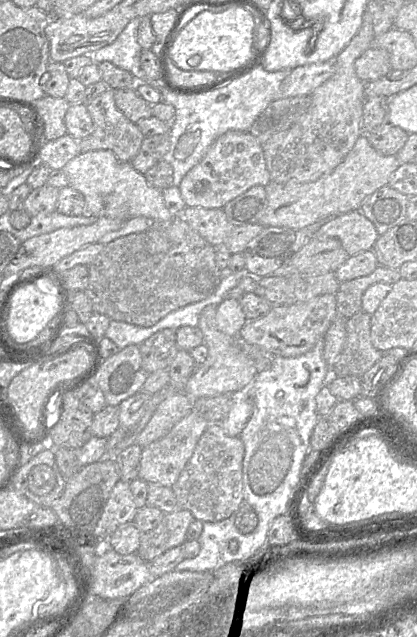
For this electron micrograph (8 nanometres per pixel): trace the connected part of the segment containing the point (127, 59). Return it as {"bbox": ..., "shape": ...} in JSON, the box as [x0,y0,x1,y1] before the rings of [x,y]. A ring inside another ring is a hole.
{"bbox":[92,19,148,83],"shape":[[[132,19],[112,44],[95,51],[92,55],[93,61],[97,64],[108,61],[130,72],[136,83],[148,82],[140,63],[142,47],[137,40],[141,19]]]}

